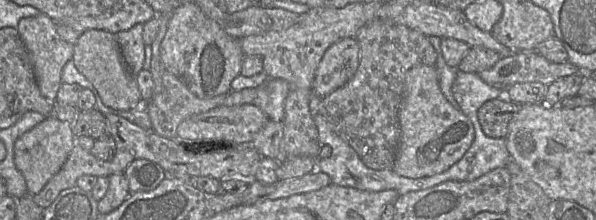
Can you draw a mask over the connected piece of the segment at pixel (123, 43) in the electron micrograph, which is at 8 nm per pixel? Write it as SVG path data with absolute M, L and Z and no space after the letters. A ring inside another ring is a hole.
M138 23L132 28L116 34L123 59L129 71L137 76L145 61L144 24Z

